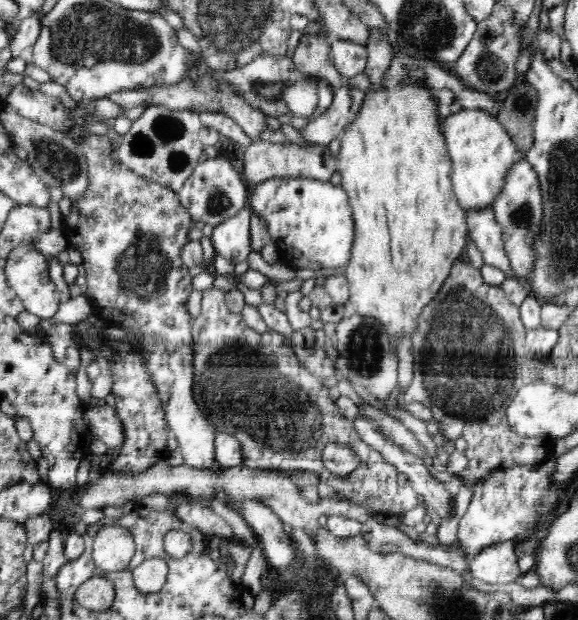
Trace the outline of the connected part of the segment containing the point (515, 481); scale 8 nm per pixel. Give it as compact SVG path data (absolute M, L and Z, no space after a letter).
M555 459L545 462L540 469L504 469L495 472L490 478L474 486L474 496L468 511L459 520L457 530L460 551L473 557L484 548L507 541L519 541L522 534L531 526L537 514L539 501L549 492L551 479L555 474Z

